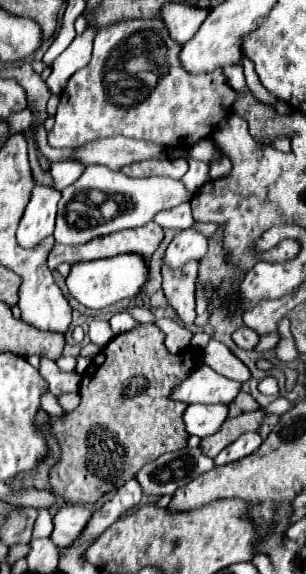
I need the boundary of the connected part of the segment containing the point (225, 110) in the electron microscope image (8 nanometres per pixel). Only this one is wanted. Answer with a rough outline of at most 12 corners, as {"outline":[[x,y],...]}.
{"outline":[[160,19],[100,27],[50,147],[210,137],[236,91]]}

